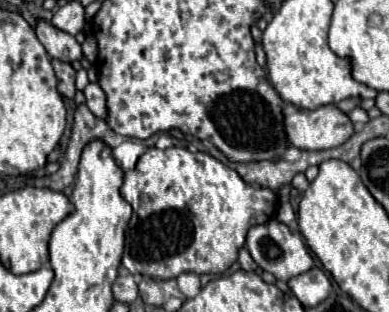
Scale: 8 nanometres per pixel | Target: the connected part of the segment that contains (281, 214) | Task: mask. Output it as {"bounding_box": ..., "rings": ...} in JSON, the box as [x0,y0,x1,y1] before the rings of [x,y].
{"bounding_box":[275,202,296,225],"rings":[[[289,202],[280,203],[277,206],[275,218],[280,222],[289,225],[296,220],[296,212]]]}

